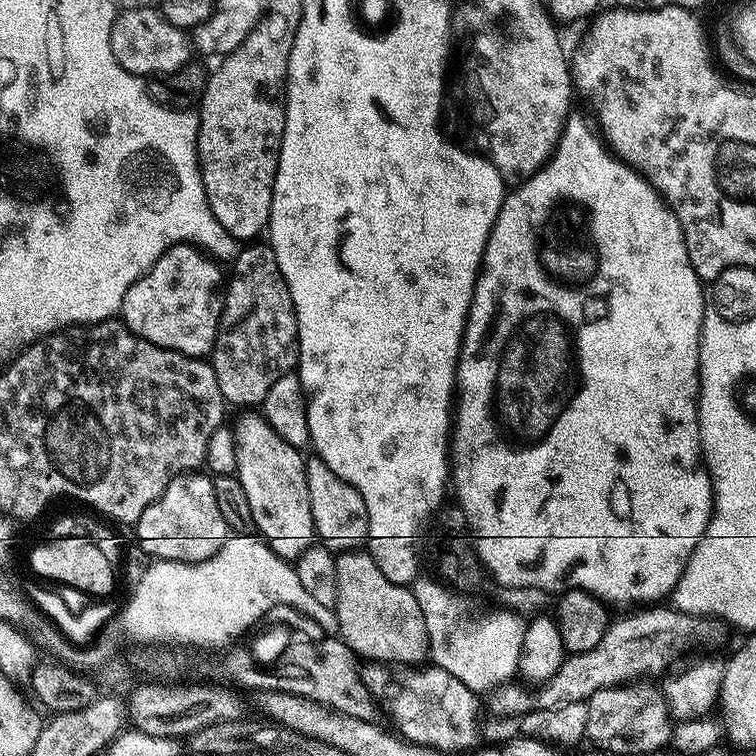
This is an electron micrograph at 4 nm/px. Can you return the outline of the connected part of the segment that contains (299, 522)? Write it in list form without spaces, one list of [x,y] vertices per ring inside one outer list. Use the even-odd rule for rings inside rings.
[[[252,414],[241,415],[244,417],[234,424],[238,450],[235,477],[240,480],[250,502],[255,531],[272,547],[274,554],[295,562],[313,546],[316,531],[310,514],[310,490],[306,486],[306,456],[281,439],[263,415],[248,415]]]

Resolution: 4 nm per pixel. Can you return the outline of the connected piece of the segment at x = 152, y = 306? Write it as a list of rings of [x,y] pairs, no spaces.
[[[175,244],[154,262],[145,276],[140,276],[126,290],[119,310],[122,323],[134,334],[154,342],[154,346],[169,348],[187,356],[204,358],[209,355],[216,341],[216,331],[220,325],[220,315],[224,309],[222,289],[226,284],[225,273],[220,273],[221,265],[211,255],[191,244]]]

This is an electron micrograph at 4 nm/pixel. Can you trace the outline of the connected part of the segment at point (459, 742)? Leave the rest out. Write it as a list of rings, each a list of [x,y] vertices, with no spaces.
[[[367,661],[359,673],[373,701],[382,706],[385,714],[392,719],[391,727],[405,740],[413,740],[415,744],[427,748],[437,748],[445,754],[460,752],[463,748],[471,749],[477,743],[477,693],[436,665],[424,667]]]

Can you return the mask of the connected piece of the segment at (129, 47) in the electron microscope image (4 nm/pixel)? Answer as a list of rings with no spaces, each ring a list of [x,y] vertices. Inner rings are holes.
[[[132,8],[129,12],[121,11],[116,17],[110,36],[114,58],[122,70],[141,78],[159,77],[166,72],[173,72],[186,67],[194,56],[194,44],[189,33],[174,26],[169,20],[152,8]]]

